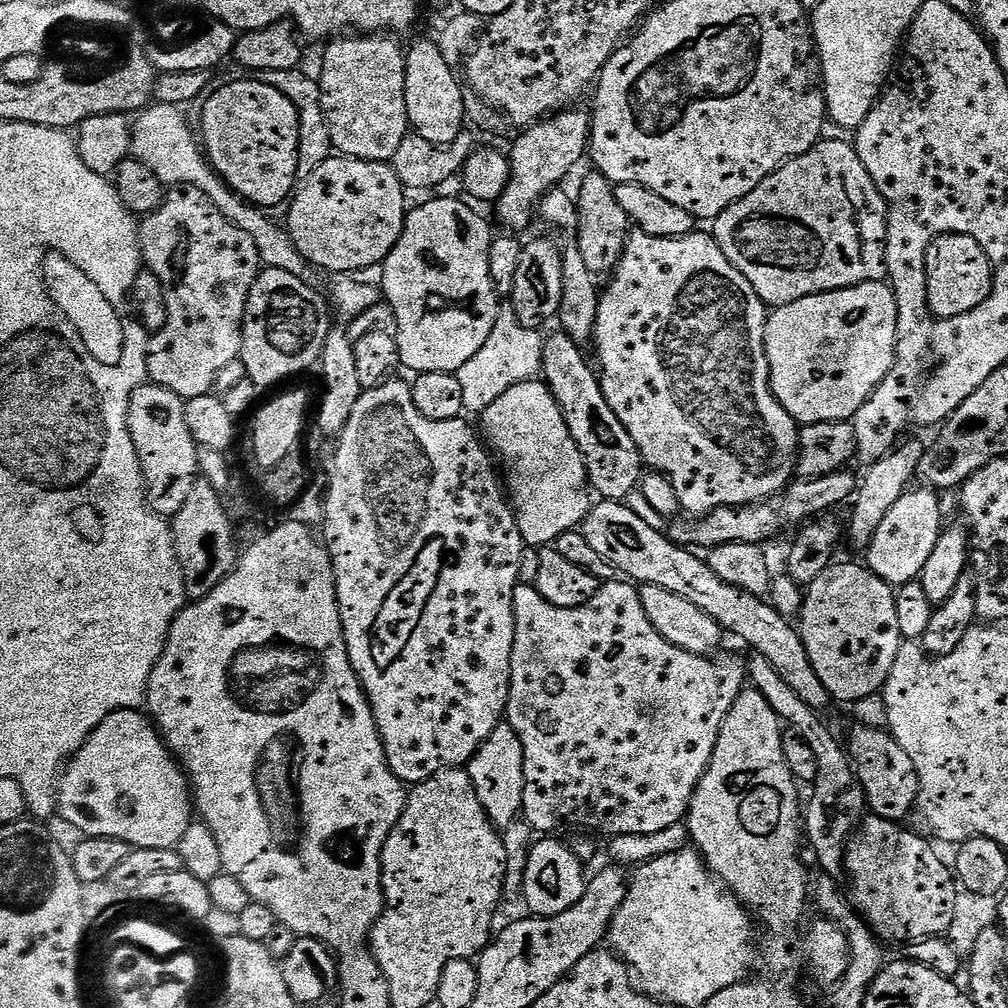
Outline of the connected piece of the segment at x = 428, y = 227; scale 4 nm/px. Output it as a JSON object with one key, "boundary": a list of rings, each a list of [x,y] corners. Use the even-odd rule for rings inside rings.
{"boundary":[[[436,196],[426,204],[420,205],[418,208],[412,208],[405,215],[403,232],[399,236],[398,242],[383,263],[381,293],[385,301],[388,300],[398,322],[396,332],[400,341],[400,363],[405,369],[408,367],[412,374],[421,372],[456,373],[463,364],[470,362],[470,358],[474,358],[474,354],[478,354],[478,350],[482,350],[482,346],[490,338],[490,334],[493,333],[493,328],[497,324],[497,318],[500,315],[502,302],[496,292],[493,279],[490,278],[489,250],[494,239],[494,232],[491,232],[489,224],[476,211],[462,201],[463,199],[457,197]]]}

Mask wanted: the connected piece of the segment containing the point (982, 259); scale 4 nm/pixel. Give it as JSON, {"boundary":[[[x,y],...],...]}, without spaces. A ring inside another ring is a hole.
{"boundary":[[[937,236],[926,254],[928,305],[937,318],[961,316],[974,310],[992,292],[992,258],[974,236]]]}

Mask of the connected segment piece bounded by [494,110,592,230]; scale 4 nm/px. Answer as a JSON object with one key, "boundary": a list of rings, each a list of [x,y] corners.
{"boundary":[[[565,110],[563,112],[557,112],[555,116],[549,116],[543,120],[540,120],[534,125],[525,127],[523,129],[524,132],[521,134],[520,137],[517,138],[516,141],[512,144],[512,152],[510,151],[510,163],[512,165],[512,175],[508,177],[508,185],[504,187],[504,192],[500,195],[499,200],[495,201],[494,208],[496,208],[496,216],[498,219],[501,220],[502,223],[505,224],[505,229],[508,230],[516,230],[512,228],[524,228],[527,226],[528,223],[531,222],[532,216],[533,220],[534,217],[537,215],[538,212],[538,205],[540,200],[544,197],[545,194],[552,191],[553,188],[563,185],[565,182],[564,179],[567,178],[568,175],[572,172],[572,167],[575,166],[576,163],[579,162],[580,159],[585,159],[586,153],[589,151],[590,148],[590,137],[592,135],[592,121],[590,119],[589,113],[587,111],[584,112],[576,112],[577,110]]]}

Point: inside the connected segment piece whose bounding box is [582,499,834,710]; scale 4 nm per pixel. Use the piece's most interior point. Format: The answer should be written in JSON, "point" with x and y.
{"point":[632,546]}

